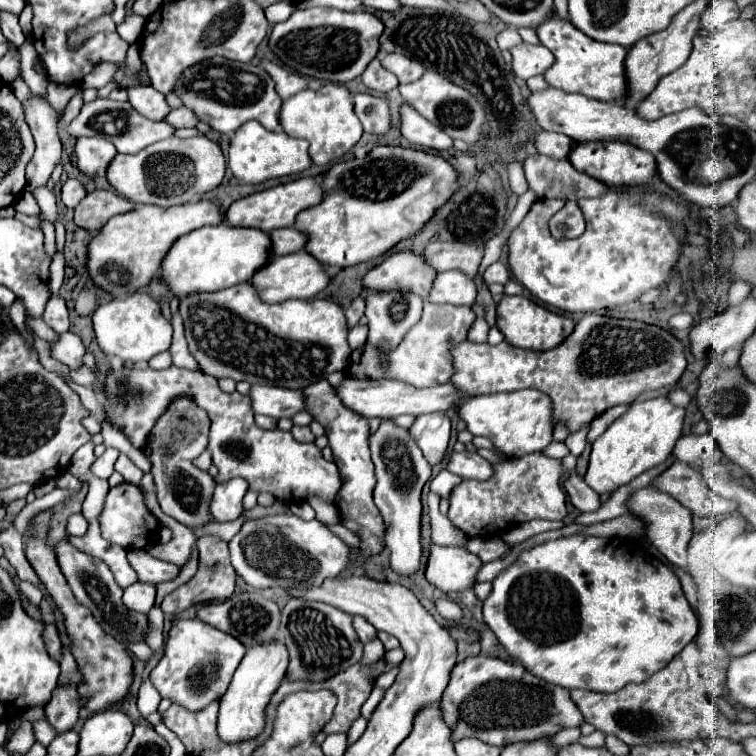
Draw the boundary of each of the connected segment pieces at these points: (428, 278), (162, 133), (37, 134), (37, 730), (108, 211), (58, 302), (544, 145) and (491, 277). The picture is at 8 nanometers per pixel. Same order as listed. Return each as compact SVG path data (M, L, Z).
M396 251L380 265L366 271L362 277L364 289L394 289L394 287L412 287L422 297L428 297L432 283L436 279L436 269L432 269L420 253L414 251Z
M96 99L92 103L84 103L80 115L70 123L68 131L74 137L102 135L110 143L116 145L118 153L138 153L138 151L142 151L144 147L148 147L152 143L164 141L168 137L174 137L176 127L172 127L166 121L150 121L150 119L146 119L130 103L120 103L120 101L112 101L112 99Z
M36 95L24 103L24 109L36 143L36 153L26 167L26 189L36 191L38 187L46 187L54 167L60 163L60 139L56 133L58 113Z
M32 721L32 731L34 731L36 741L44 747L56 737L56 731L52 731L52 725L48 725L44 721Z
M92 191L74 209L74 221L78 227L98 231L112 215L132 211L134 203L116 191Z
M50 297L46 303L46 309L42 313L42 319L56 333L66 333L68 331L68 309L66 309L64 299Z
M548 131L536 133L536 139L534 139L536 151L544 153L544 155L550 155L554 159L566 159L572 145L574 145L572 139L560 135L560 133L548 133Z
M496 261L496 263L492 263L492 265L488 265L488 269L484 271L484 281L490 285L490 283L506 283L510 279L510 271L508 271L508 267L504 265L504 263L500 263L500 261Z

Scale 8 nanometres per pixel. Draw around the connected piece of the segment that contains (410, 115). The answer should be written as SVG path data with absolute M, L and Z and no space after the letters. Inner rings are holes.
M402 105L402 135L416 147L444 151L452 147L452 139L444 135L444 131L432 127L428 119L424 119L410 105Z

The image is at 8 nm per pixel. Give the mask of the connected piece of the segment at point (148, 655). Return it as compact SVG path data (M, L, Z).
M132 643L132 645L130 645L130 651L132 651L138 659L142 659L142 661L150 661L150 659L154 657L154 651L152 651L146 643Z

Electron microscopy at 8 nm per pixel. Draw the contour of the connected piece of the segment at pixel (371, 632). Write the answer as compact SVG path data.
M360 615L354 617L354 629L356 629L356 633L358 633L362 643L368 643L376 635L376 629L364 617L360 617Z

